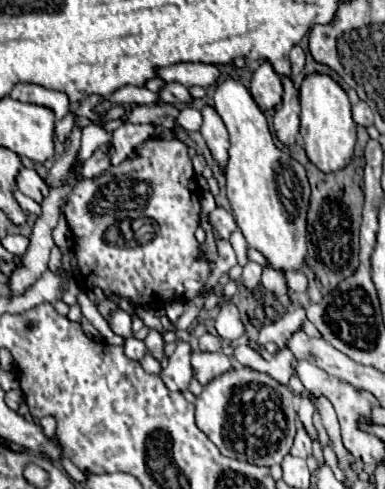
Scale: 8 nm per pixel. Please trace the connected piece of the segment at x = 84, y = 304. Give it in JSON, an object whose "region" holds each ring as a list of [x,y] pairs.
{"region":[[[80,292],[78,294],[78,304],[80,304],[80,310],[82,310],[82,314],[84,314],[84,318],[104,336],[104,340],[108,342],[108,344],[114,344],[114,346],[122,346],[122,338],[120,336],[116,336],[112,330],[110,330],[110,326],[108,326],[108,322],[100,316],[100,312],[98,312],[98,308],[92,304],[92,300],[86,296],[86,292]]]}

